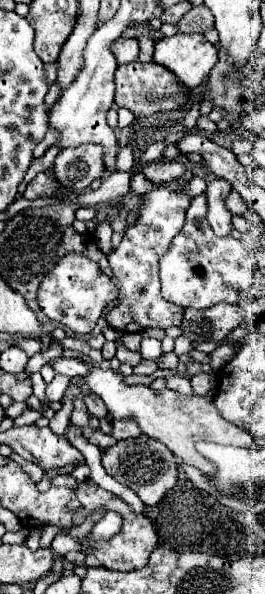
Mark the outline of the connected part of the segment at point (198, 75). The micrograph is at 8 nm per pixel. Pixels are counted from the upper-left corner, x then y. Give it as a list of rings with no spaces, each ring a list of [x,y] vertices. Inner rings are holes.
[[[176,34],[154,46],[154,62],[168,68],[188,90],[200,86],[218,60],[218,50],[204,34]]]

